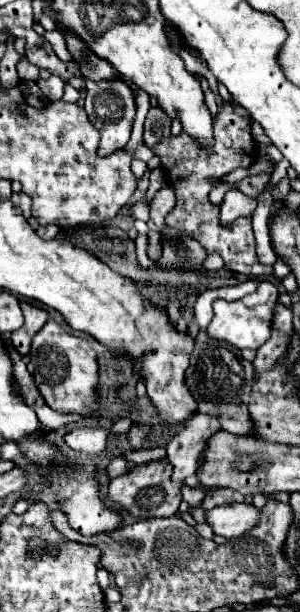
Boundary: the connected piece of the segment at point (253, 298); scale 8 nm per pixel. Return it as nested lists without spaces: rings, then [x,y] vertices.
[[[261,280],[259,288],[235,302],[227,302],[227,300],[215,300],[213,302],[213,310],[215,316],[207,328],[209,338],[213,340],[225,340],[231,346],[239,348],[239,350],[257,350],[259,346],[265,344],[265,340],[271,336],[271,318],[273,318],[273,304],[277,302],[277,286],[271,280]]]

